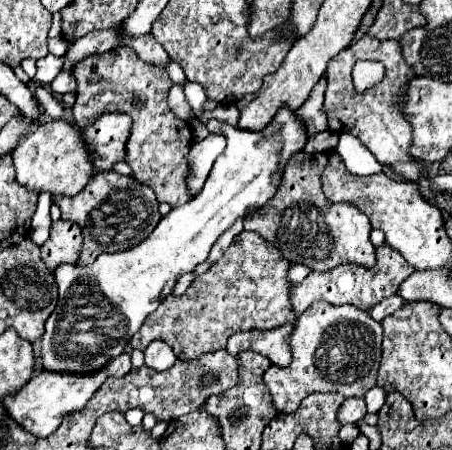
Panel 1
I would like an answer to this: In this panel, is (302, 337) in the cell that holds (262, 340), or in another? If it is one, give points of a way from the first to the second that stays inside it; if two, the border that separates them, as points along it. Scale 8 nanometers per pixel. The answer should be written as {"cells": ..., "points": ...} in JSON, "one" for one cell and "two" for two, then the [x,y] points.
{"cells":"two","points":[[272,364],[278,365],[279,367],[288,367],[291,364],[291,361],[293,360],[293,352],[290,348],[289,341],[294,331],[294,324]]}

